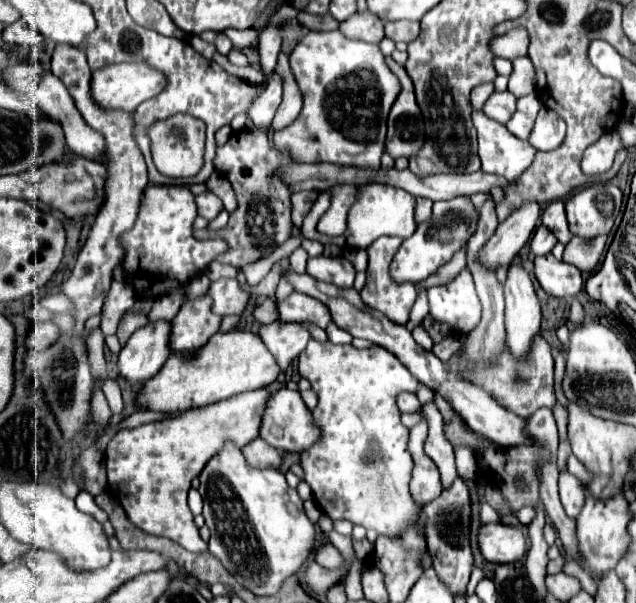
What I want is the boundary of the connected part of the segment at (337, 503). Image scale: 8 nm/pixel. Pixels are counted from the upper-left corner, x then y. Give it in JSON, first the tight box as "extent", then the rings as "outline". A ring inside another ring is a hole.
{"extent":[298,340,422,536],"outline":[[[310,340],[306,350],[298,356],[298,362],[300,362],[300,376],[306,376],[314,388],[314,392],[318,394],[318,406],[314,408],[314,422],[320,426],[322,430],[322,440],[318,444],[312,446],[312,450],[306,450],[302,452],[300,456],[300,464],[304,468],[304,480],[310,484],[312,492],[314,492],[314,498],[316,502],[320,504],[320,508],[324,510],[324,514],[328,514],[332,520],[336,518],[344,518],[344,520],[350,520],[352,524],[360,524],[364,528],[374,528],[378,534],[386,534],[386,536],[394,536],[394,534],[400,534],[404,530],[404,526],[408,526],[410,522],[416,522],[420,518],[420,512],[422,508],[416,508],[416,504],[412,502],[410,498],[410,492],[408,492],[408,480],[410,480],[410,472],[412,472],[412,456],[410,456],[410,450],[408,450],[408,434],[410,430],[402,426],[400,422],[400,412],[398,412],[398,406],[396,406],[396,396],[398,392],[402,390],[408,390],[408,392],[416,392],[418,390],[418,380],[404,368],[404,364],[394,356],[390,354],[388,350],[380,348],[380,346],[372,346],[372,348],[364,348],[364,350],[358,350],[350,344],[346,346],[336,346],[332,342],[316,342],[316,340]]]}

